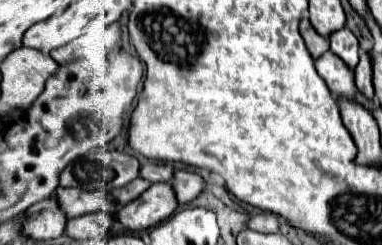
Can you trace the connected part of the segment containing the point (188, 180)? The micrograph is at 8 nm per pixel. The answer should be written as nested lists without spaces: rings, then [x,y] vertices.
[[[176,171],[174,173],[174,191],[178,197],[178,203],[190,203],[204,191],[204,179],[198,173],[190,171]]]

